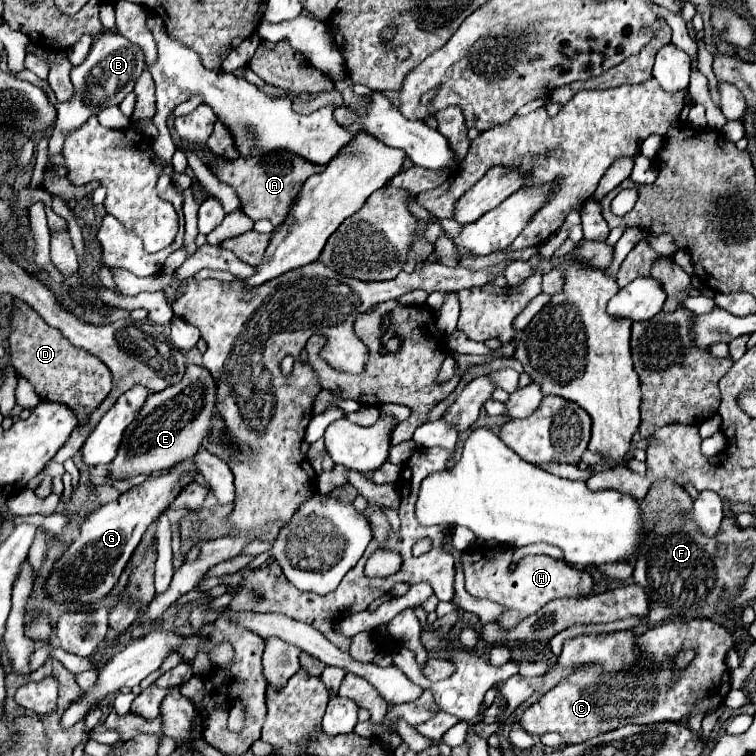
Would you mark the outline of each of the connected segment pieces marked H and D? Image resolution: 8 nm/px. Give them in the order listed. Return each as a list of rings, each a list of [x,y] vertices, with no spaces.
[[[498,545],[492,549],[472,547],[470,551],[460,553],[460,563],[466,577],[466,591],[476,599],[490,599],[504,607],[504,613],[498,619],[498,625],[504,631],[510,631],[512,627],[516,627],[516,623],[536,613],[552,599],[562,599],[562,597],[582,599],[588,597],[594,589],[594,579],[588,571],[576,569],[562,559],[552,559],[548,555],[526,555],[518,561],[516,573],[510,573],[508,567],[512,557],[514,557],[514,547],[510,545],[502,547]]]
[[[18,299],[8,341],[16,373],[30,381],[42,401],[56,401],[72,407],[78,413],[80,423],[88,421],[90,413],[112,389],[112,373],[98,357],[80,347],[74,347],[58,329],[50,327],[32,307]]]

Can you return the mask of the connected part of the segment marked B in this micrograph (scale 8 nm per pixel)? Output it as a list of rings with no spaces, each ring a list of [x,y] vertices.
[[[106,31],[104,35],[100,35],[94,41],[86,61],[82,65],[74,67],[70,73],[72,85],[74,85],[72,99],[56,105],[58,119],[54,123],[52,137],[48,143],[48,157],[60,155],[62,141],[66,141],[66,135],[70,135],[70,131],[76,131],[78,127],[82,127],[82,123],[86,123],[86,119],[90,119],[90,115],[98,115],[102,109],[118,105],[134,89],[134,83],[142,71],[144,71],[144,53],[138,45],[130,43],[128,39],[124,39],[118,33]]]

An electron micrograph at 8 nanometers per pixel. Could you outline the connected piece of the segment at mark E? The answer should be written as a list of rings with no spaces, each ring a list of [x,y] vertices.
[[[188,365],[186,375],[180,383],[170,385],[164,391],[152,393],[146,399],[142,411],[124,433],[118,455],[110,463],[110,475],[114,479],[140,473],[150,475],[154,471],[172,467],[178,461],[190,459],[202,445],[204,437],[208,437],[214,413],[216,385],[210,371],[206,371],[206,367],[200,365]]]

